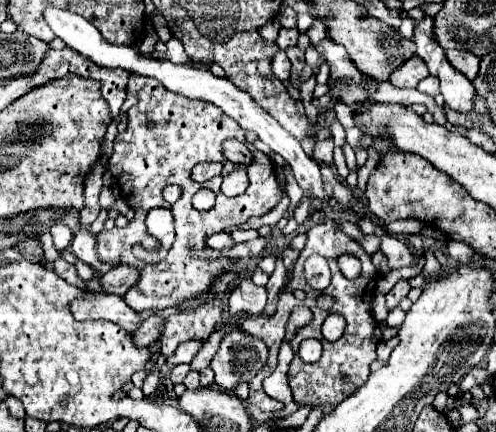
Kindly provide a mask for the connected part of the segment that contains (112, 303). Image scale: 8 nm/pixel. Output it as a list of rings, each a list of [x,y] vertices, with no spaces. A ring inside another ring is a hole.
[[[97,293],[97,295],[87,295],[87,299],[75,299],[71,303],[71,313],[75,319],[103,319],[111,321],[125,331],[135,331],[141,323],[139,315],[123,303],[123,297],[119,295],[107,295],[107,293]]]

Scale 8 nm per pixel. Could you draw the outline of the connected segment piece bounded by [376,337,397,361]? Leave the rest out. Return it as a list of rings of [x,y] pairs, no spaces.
[[[393,337],[393,339],[383,339],[381,343],[379,343],[379,347],[377,347],[377,355],[379,355],[379,359],[387,359],[389,355],[391,355],[391,351],[395,349],[395,345],[397,345],[397,337]]]

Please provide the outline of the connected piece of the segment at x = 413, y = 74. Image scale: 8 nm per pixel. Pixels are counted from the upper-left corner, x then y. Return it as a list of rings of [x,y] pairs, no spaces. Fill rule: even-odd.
[[[413,57],[409,61],[405,61],[397,71],[393,71],[391,75],[391,83],[395,87],[417,87],[417,83],[421,79],[425,79],[429,75],[427,65],[423,63],[423,59]]]

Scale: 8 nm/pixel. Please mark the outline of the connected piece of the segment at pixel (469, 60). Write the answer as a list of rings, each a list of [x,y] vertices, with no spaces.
[[[451,49],[447,51],[447,57],[451,61],[451,65],[455,69],[459,69],[467,79],[475,79],[475,75],[479,73],[479,57],[473,55],[471,51],[459,51],[459,49]]]

